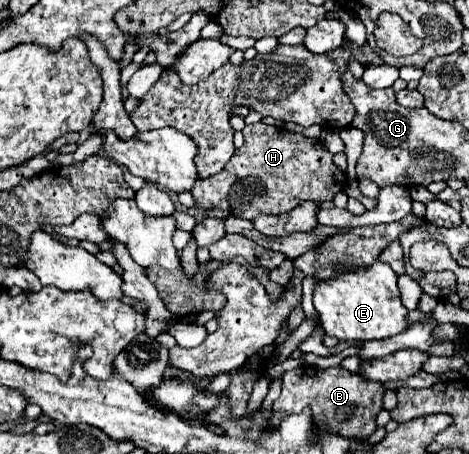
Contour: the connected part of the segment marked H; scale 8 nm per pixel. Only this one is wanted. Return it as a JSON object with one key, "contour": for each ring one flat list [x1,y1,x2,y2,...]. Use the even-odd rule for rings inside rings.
{"contour":[[263,121,245,125,243,129,245,143,243,147,235,149,233,157,225,165,225,169,213,177,199,179,197,185,193,185,191,193,195,199,195,207,203,211,221,209,231,211,231,215,243,217,253,221,257,215,281,215,295,209,301,201,333,201,333,197,343,191,345,187,345,173,333,163,333,153,319,141,305,137,301,133,291,133,287,129,277,129,271,125,265,125]]}

